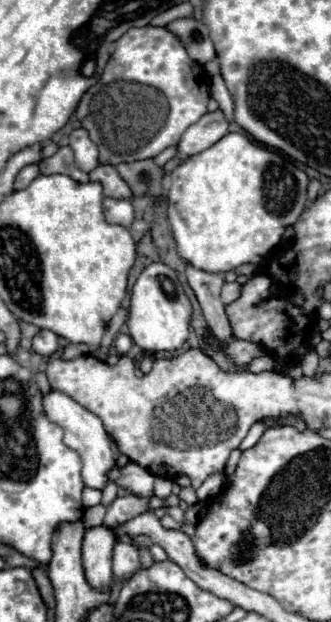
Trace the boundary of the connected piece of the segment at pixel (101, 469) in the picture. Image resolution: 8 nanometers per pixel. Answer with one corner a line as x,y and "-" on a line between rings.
50,391
48,395
44,395
44,409
46,409
46,415
50,417
50,421
64,429
64,443
70,449
80,453
84,485
102,491
106,487
106,483
108,483
108,471
114,469
116,459
114,459
112,441
110,441
106,429
102,427
100,417
90,413
82,405
78,405
72,397
66,397
64,393
58,393
58,391

